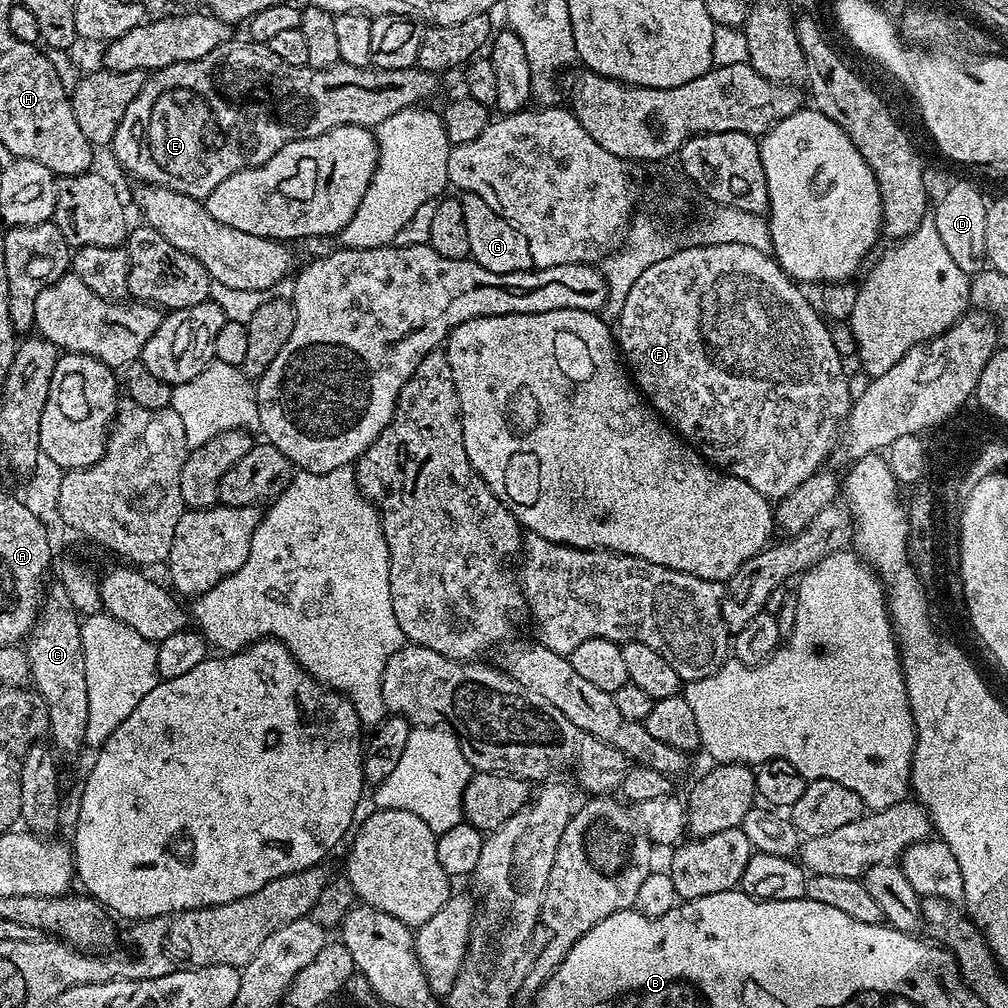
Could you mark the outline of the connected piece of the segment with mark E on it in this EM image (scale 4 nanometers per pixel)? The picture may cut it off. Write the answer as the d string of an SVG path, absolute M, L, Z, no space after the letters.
M229 38L203 58L155 69L145 79L138 98L126 108L110 145L117 162L130 175L204 202L218 182L230 178L230 174L262 166L290 142L314 138L338 126L375 129L376 125L390 118L390 114L398 114L424 102L435 90L438 80L437 73L425 72L419 66L402 70L359 68L343 62L333 68L289 66L267 44L243 39Z

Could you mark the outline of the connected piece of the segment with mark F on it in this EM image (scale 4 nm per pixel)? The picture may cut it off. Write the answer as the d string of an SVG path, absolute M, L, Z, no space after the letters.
M737 244L680 246L662 258L662 262L654 262L654 266L645 270L638 277L638 282L630 286L630 294L626 294L626 306L622 306L619 321L614 328L623 363L643 399L651 405L656 415L667 423L679 439L695 448L711 467L754 486L758 494L767 496L772 502L790 494L790 490L798 490L798 486L802 486L802 482L806 482L806 478L810 478L823 465L820 463L827 458L828 447L831 444L833 447L842 418L847 417L854 399L854 392L848 389L848 380L844 377L840 352L824 325L825 317L819 311L816 313L811 302L796 288L799 288L797 281L787 276L771 255L754 250L753 247Z

